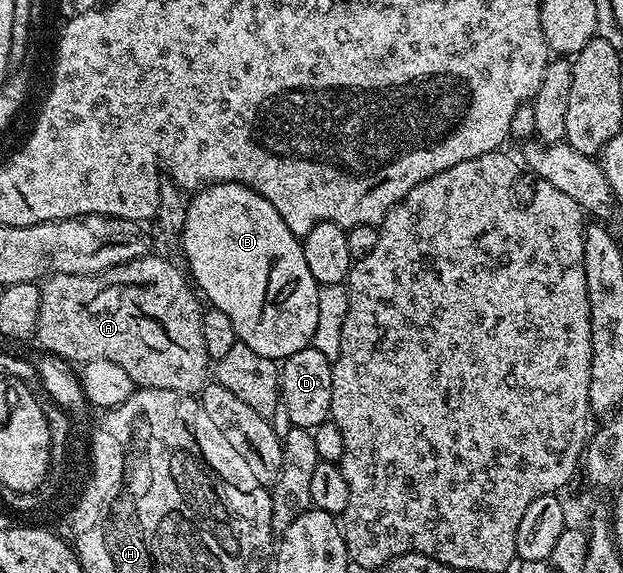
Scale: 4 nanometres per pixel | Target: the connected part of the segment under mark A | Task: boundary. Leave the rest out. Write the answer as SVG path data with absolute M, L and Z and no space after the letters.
M149 254L94 275L47 275L40 284L40 318L36 333L41 351L78 366L96 359L114 362L138 388L197 393L207 383L206 372L208 376L212 361L204 350L204 334L200 334L204 308L198 305L199 293L179 268L162 256Z

